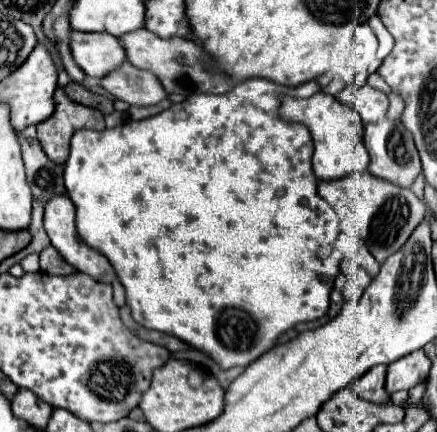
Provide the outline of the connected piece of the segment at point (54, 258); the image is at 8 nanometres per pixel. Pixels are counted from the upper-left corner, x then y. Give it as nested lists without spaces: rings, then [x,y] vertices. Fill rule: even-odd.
[[[48,246],[40,252],[40,270],[46,274],[72,274],[76,272],[60,254],[54,250],[54,246]]]

